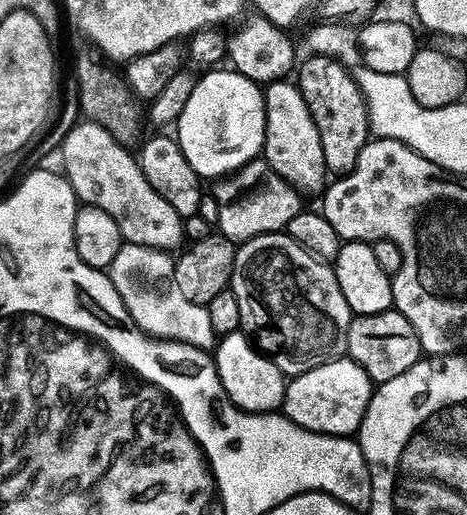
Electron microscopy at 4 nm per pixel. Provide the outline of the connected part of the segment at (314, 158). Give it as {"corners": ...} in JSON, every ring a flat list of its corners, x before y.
{"corners":[[291,80,266,83,263,99,265,140,262,161,268,162,273,172,277,172,277,176,284,178,296,190,318,195,328,181,329,171,325,164,325,152,321,152,321,136,317,136,317,124,313,124,313,116,309,116,309,108,298,85]]}

